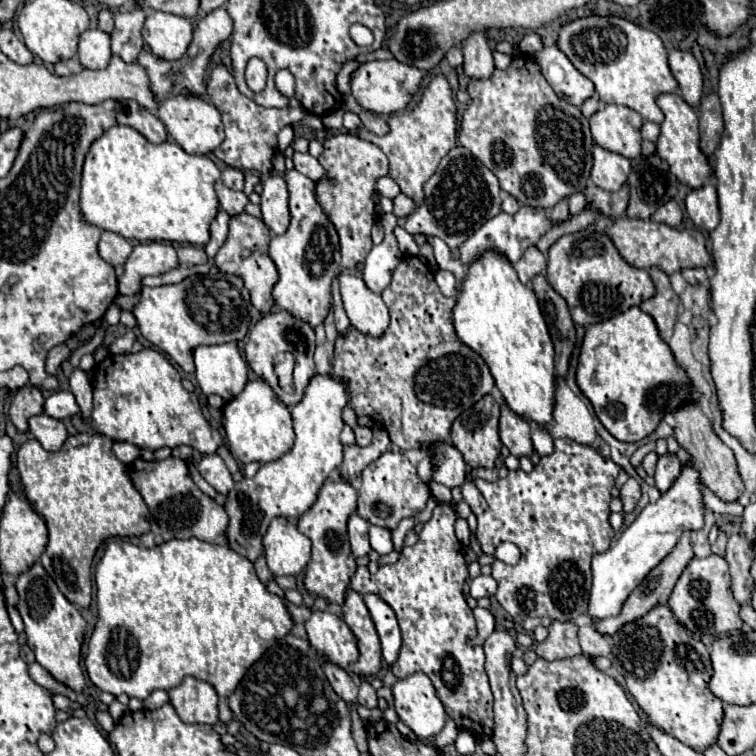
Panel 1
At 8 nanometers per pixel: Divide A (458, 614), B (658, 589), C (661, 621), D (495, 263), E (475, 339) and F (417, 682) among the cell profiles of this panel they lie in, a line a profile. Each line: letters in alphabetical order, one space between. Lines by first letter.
A
B
C
D E
F

